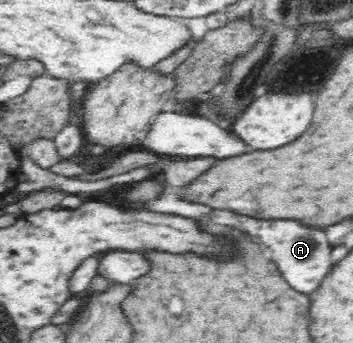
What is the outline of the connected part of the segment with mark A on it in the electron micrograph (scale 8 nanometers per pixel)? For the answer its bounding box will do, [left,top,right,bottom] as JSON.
[232,212,332,292]

